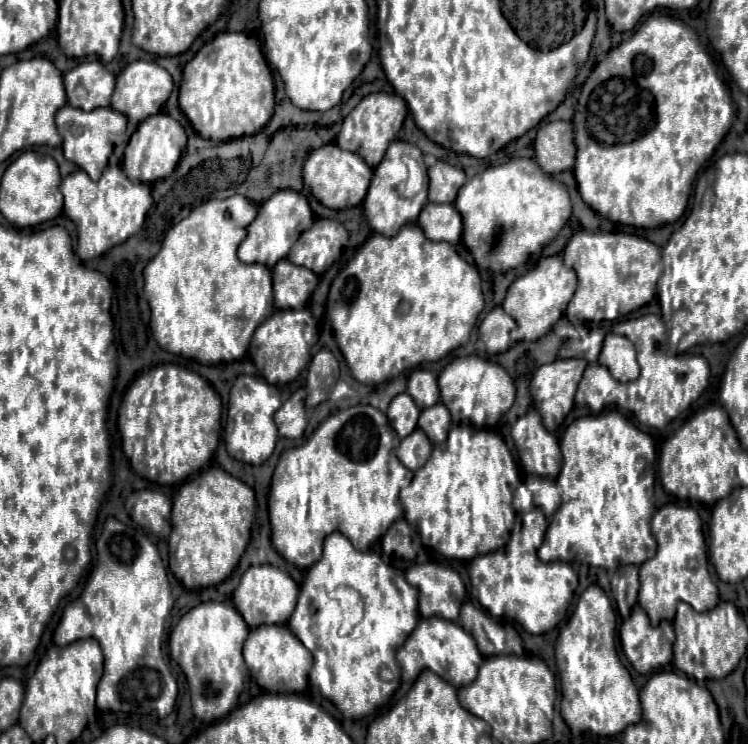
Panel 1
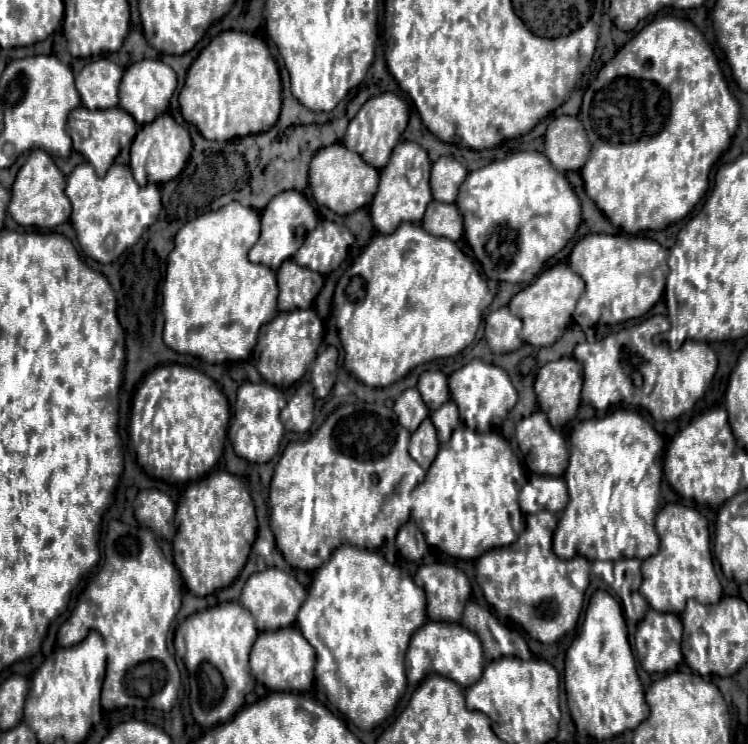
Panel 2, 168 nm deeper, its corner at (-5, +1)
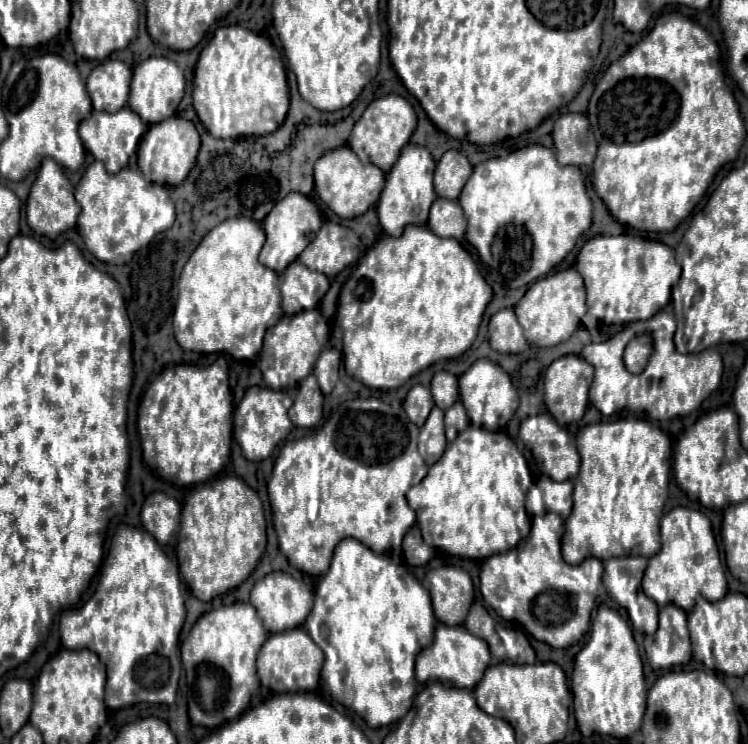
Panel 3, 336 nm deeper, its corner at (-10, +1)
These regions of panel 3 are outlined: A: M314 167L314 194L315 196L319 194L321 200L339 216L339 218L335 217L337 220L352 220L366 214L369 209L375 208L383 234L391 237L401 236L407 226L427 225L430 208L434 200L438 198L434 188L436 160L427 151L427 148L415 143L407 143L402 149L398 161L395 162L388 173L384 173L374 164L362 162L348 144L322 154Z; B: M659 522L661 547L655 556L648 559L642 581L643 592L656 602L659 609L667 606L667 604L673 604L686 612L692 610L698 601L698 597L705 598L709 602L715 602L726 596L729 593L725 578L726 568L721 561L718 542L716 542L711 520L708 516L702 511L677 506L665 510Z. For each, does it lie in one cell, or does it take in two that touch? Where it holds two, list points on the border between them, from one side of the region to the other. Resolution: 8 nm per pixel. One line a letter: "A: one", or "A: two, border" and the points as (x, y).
A: two, border (386, 173), (383, 187), (375, 202), (375, 207)
B: one

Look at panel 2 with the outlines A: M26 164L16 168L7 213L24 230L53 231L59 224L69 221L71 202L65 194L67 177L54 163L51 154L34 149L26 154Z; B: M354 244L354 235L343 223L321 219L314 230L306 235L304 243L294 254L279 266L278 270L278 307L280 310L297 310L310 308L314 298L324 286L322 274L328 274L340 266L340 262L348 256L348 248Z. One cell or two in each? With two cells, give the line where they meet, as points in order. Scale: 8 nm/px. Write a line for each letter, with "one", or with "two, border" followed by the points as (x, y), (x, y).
A: one
B: two, border (292, 259), (299, 265), (304, 265), (321, 274)

